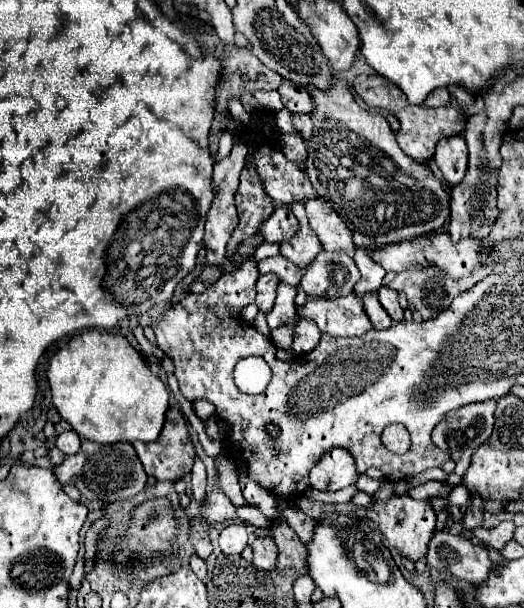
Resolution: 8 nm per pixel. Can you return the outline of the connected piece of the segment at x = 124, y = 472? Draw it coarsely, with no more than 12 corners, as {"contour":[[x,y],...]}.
{"contour":[[129,442],[97,444],[51,468],[87,500],[127,500],[145,488]]}

